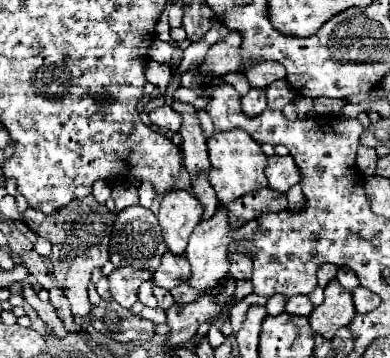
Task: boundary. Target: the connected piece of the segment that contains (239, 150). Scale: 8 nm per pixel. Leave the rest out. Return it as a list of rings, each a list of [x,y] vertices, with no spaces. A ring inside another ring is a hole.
[[[230,130],[230,132],[214,132],[214,136],[208,140],[208,154],[210,154],[210,162],[212,162],[212,170],[210,170],[210,184],[216,190],[216,196],[220,202],[228,204],[248,192],[266,188],[266,162],[268,156],[262,152],[260,144],[250,138],[244,130]]]

